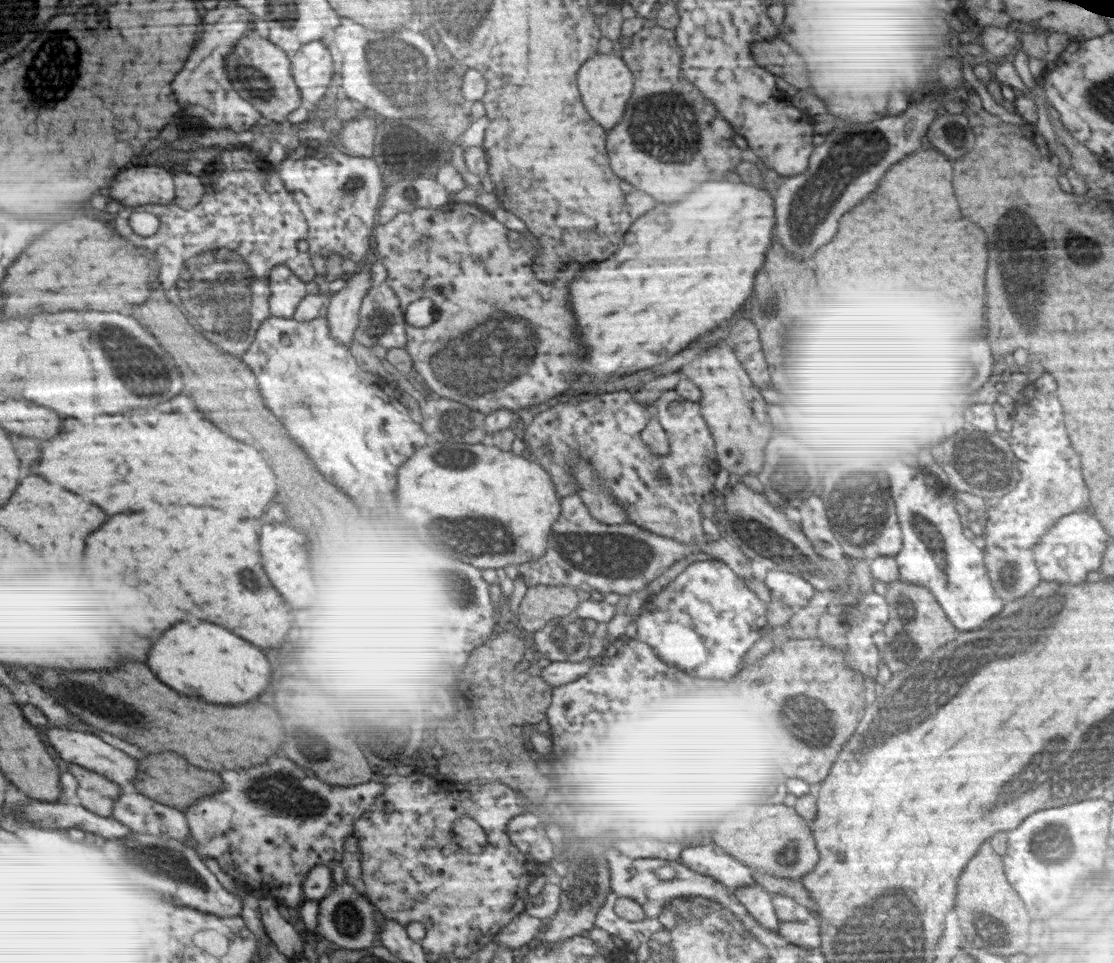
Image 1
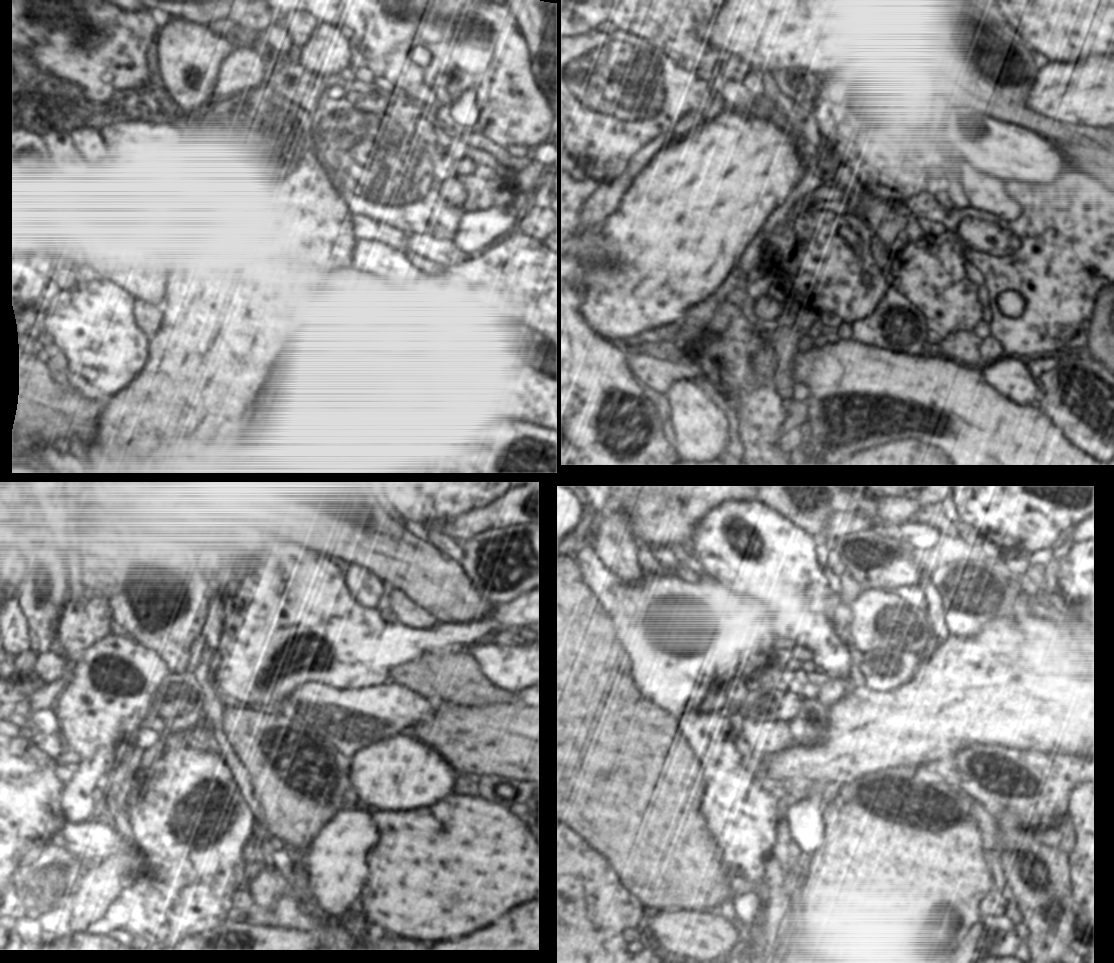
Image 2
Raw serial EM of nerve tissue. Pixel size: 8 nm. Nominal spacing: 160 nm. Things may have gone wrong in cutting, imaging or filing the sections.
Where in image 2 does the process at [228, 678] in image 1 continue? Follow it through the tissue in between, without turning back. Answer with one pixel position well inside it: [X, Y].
[401, 773]

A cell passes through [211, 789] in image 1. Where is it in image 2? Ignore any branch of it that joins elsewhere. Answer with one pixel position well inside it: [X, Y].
[456, 675]

